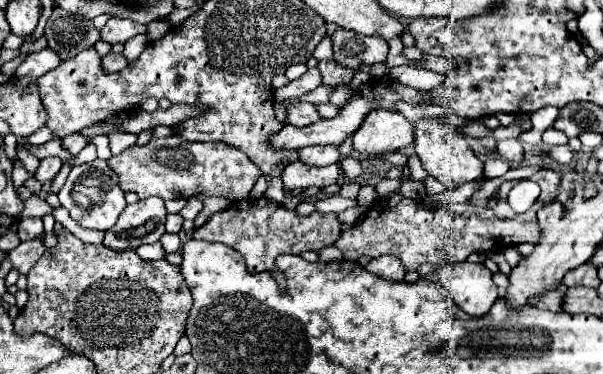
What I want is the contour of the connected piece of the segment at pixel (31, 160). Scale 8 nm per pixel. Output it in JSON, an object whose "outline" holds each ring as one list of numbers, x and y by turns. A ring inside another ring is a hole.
{"outline":[[19,141,19,143,17,143,17,159,25,165,25,169,27,169,27,171,35,173,37,165,39,165,39,159,27,151,27,147,23,145,23,141]]}

